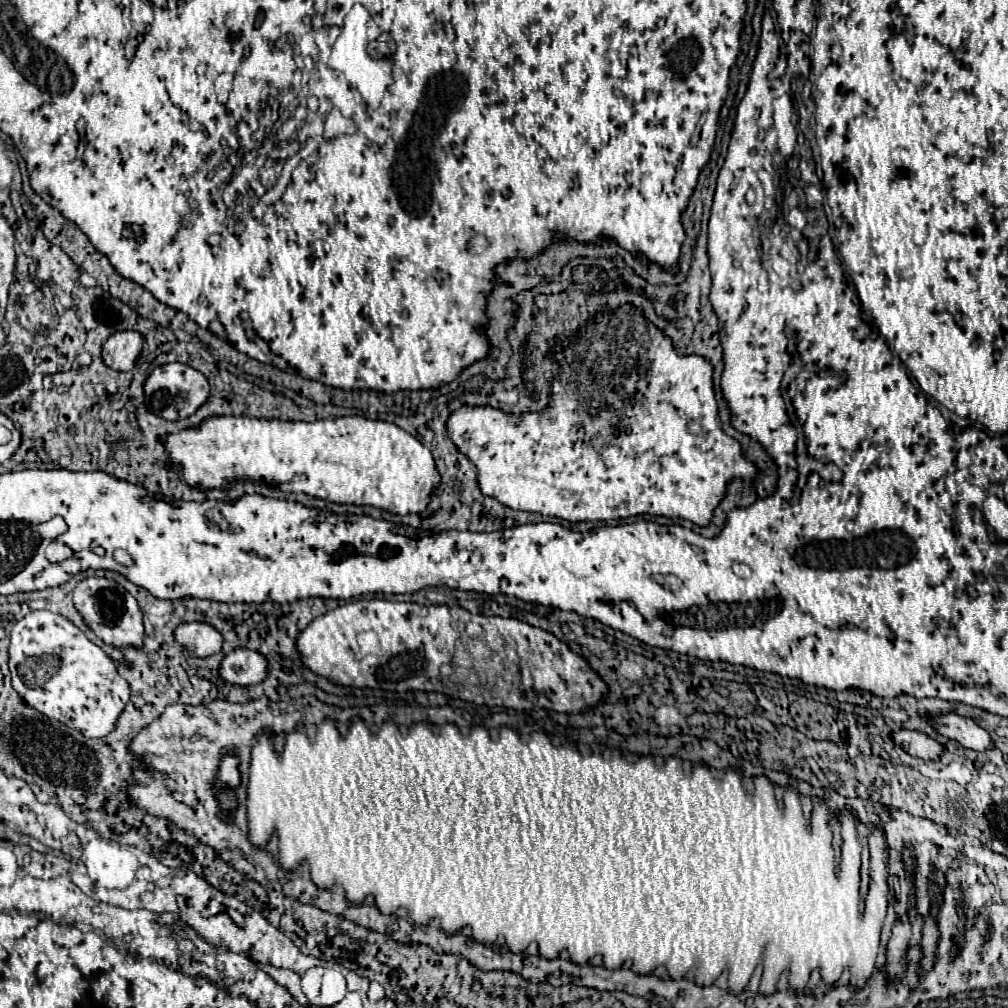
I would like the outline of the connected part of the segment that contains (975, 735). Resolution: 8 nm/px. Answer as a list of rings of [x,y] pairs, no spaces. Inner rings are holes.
[[[947,713],[947,715],[935,717],[933,725],[937,727],[937,731],[941,735],[955,739],[957,743],[961,743],[967,749],[973,749],[973,751],[993,749],[991,735],[983,727],[979,727],[973,719],[961,717],[957,713]]]

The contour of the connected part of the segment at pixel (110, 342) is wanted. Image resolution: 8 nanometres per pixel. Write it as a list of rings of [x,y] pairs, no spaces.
[[[115,331],[103,345],[103,361],[117,371],[133,369],[143,349],[143,335],[137,331]]]

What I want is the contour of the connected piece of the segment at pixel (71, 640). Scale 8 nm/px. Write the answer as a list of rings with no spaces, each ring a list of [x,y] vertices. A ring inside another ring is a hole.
[[[31,611],[31,613],[25,615],[21,621],[15,623],[15,627],[13,627],[13,631],[11,631],[9,669],[11,669],[11,675],[13,675],[13,689],[15,689],[31,707],[35,707],[37,711],[41,711],[41,713],[47,715],[47,717],[53,717],[53,719],[57,719],[57,721],[61,721],[61,723],[65,723],[65,725],[69,725],[69,727],[81,731],[85,737],[105,737],[105,735],[109,735],[109,733],[115,729],[115,721],[117,721],[117,717],[121,715],[125,703],[129,701],[129,693],[131,693],[129,683],[117,673],[115,663],[105,655],[105,651],[103,651],[99,645],[91,643],[91,641],[87,639],[87,635],[85,635],[79,627],[75,627],[67,617],[57,615],[57,613],[51,613],[51,611]]]

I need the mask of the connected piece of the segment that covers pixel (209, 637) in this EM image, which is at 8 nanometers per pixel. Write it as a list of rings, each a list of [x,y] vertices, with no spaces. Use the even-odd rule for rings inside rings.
[[[199,621],[181,623],[175,629],[175,637],[187,649],[187,653],[195,657],[209,657],[213,653],[219,653],[223,645],[221,633],[213,625]]]

